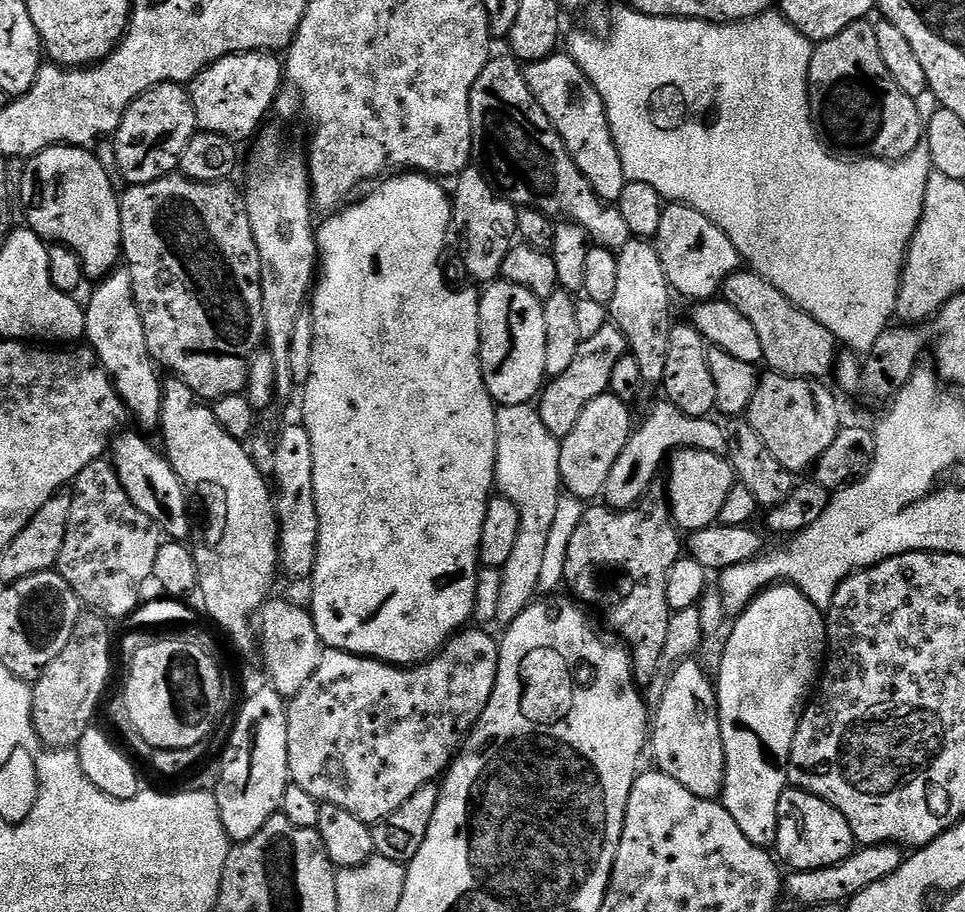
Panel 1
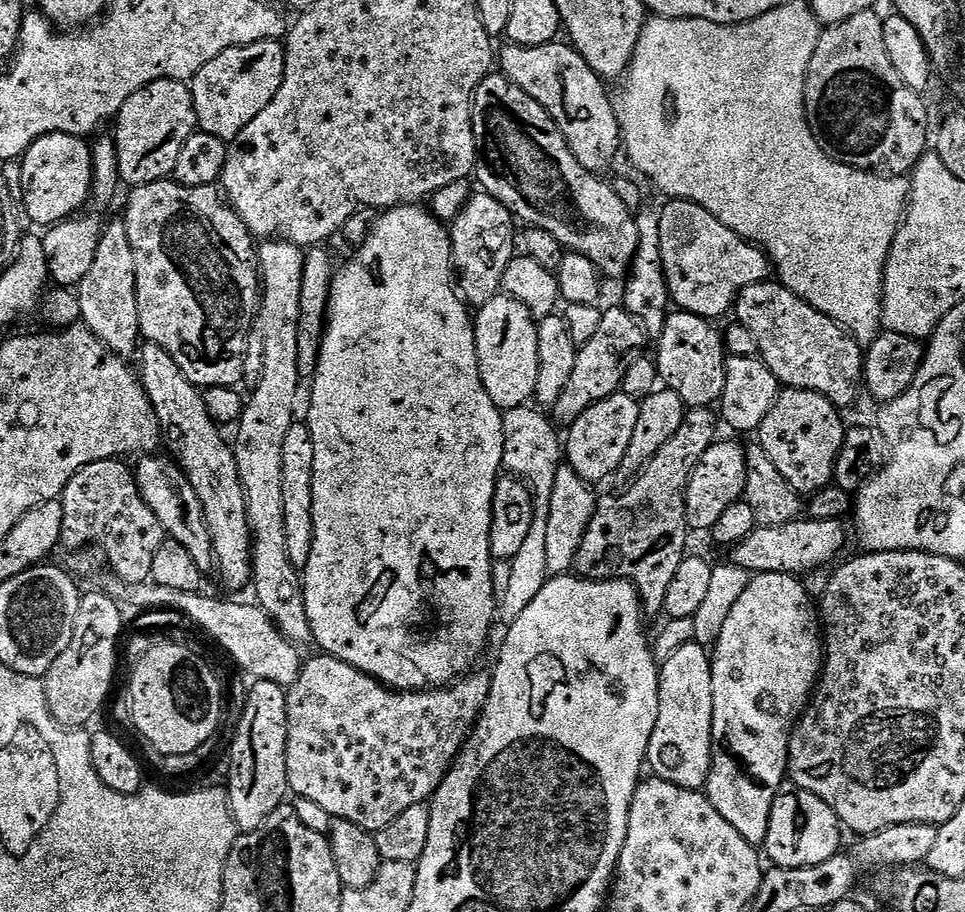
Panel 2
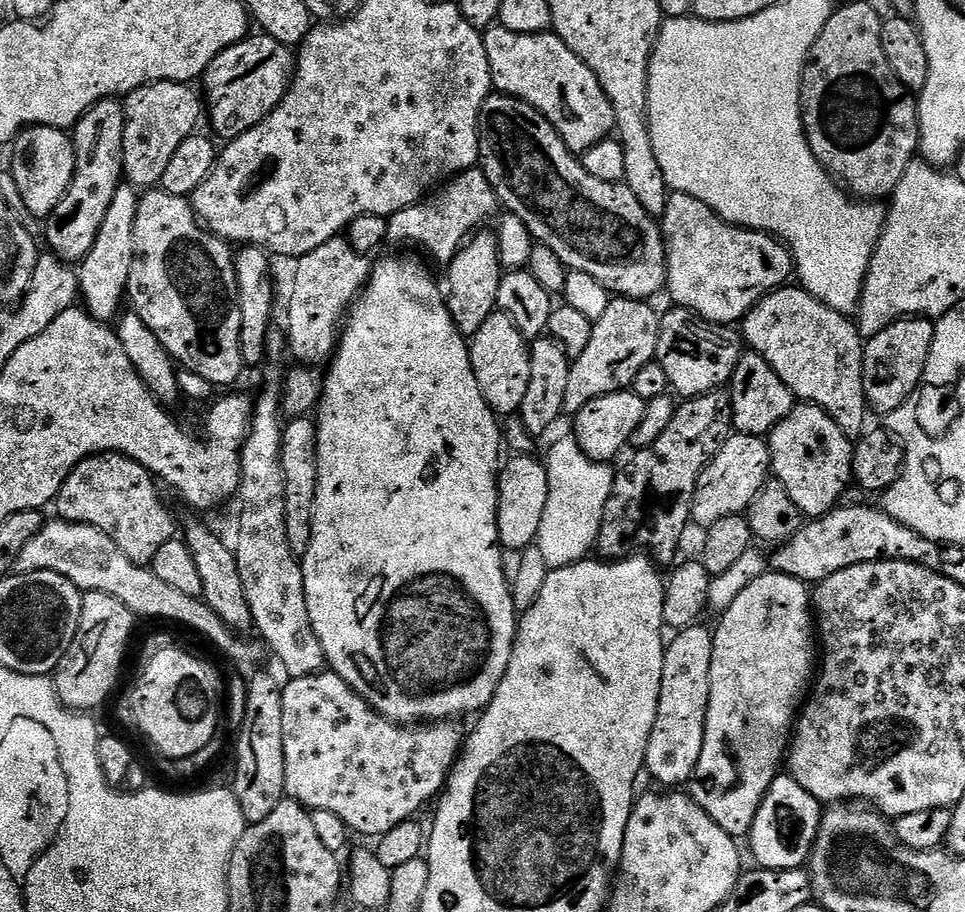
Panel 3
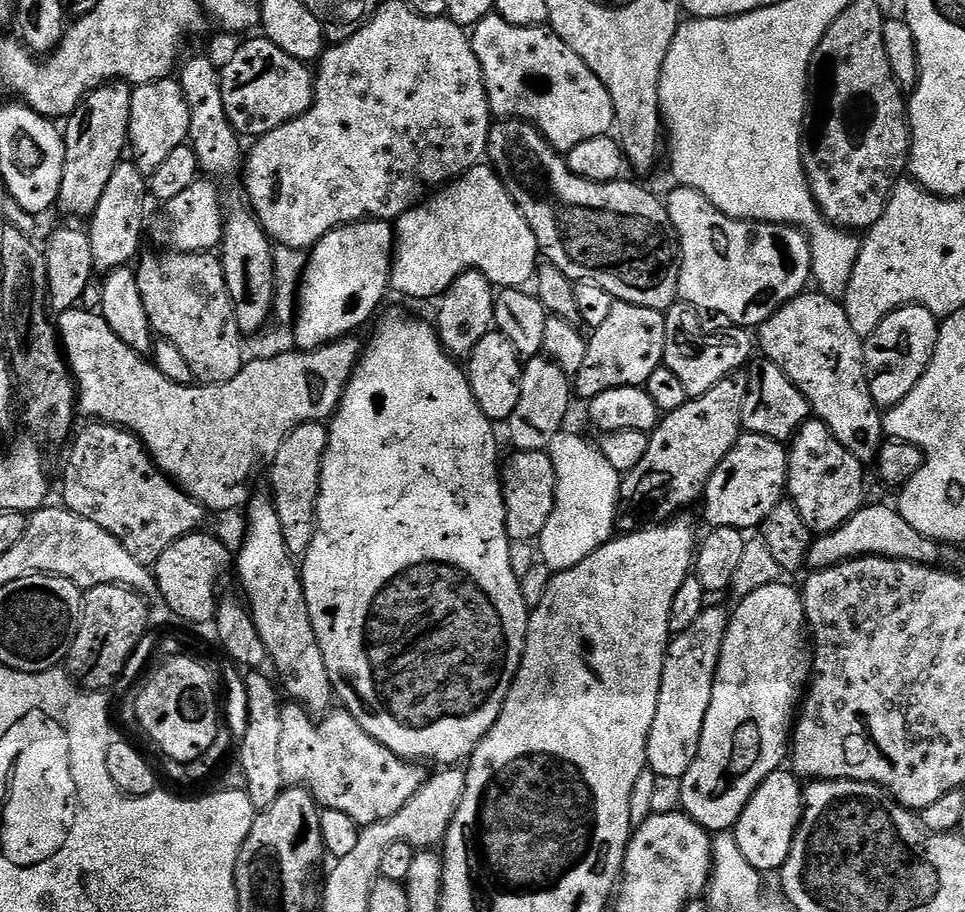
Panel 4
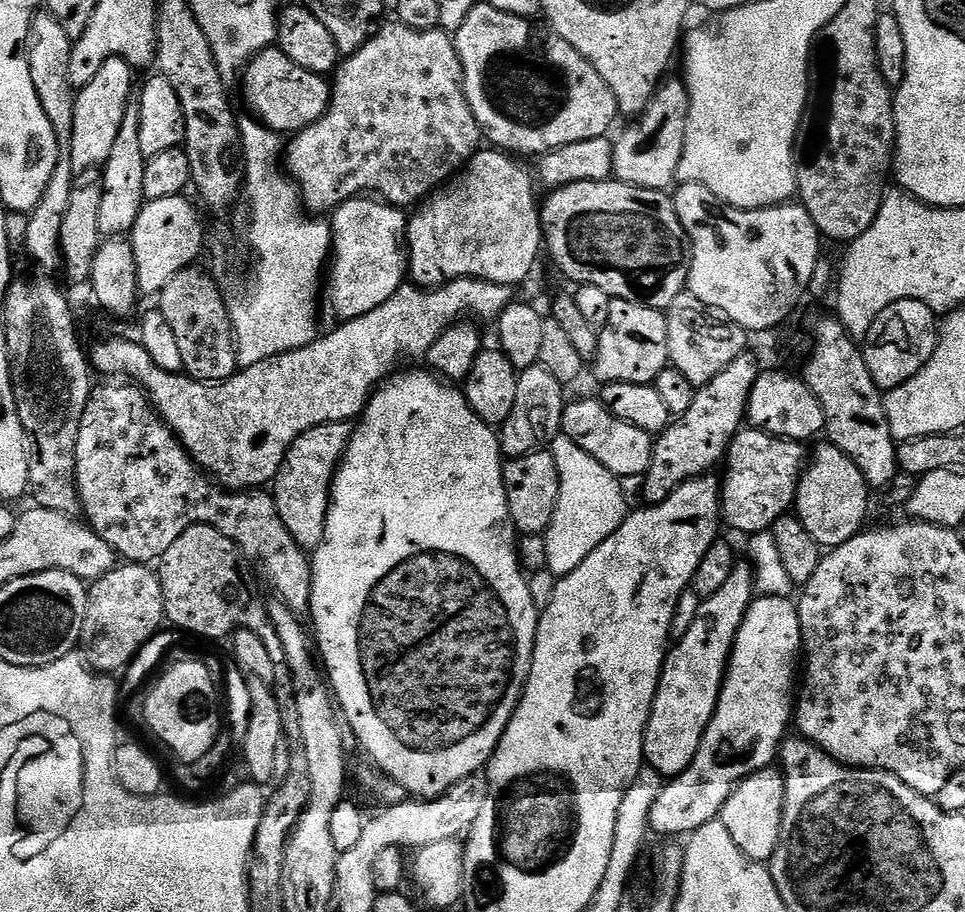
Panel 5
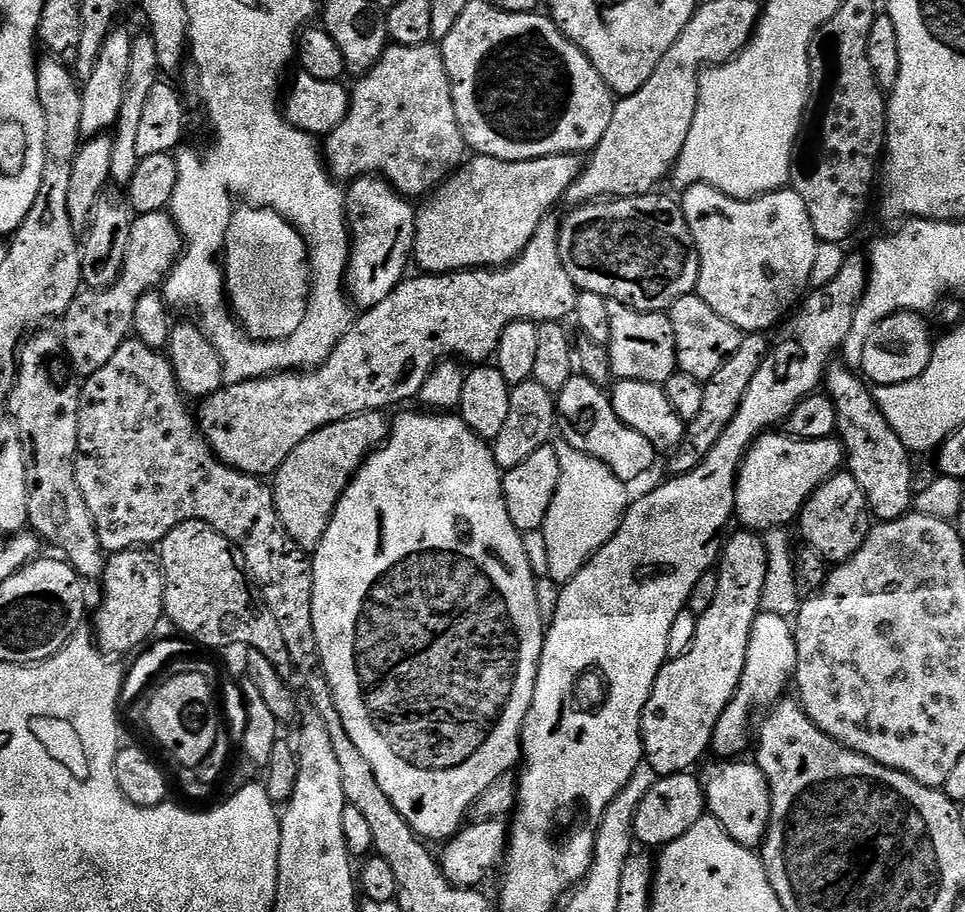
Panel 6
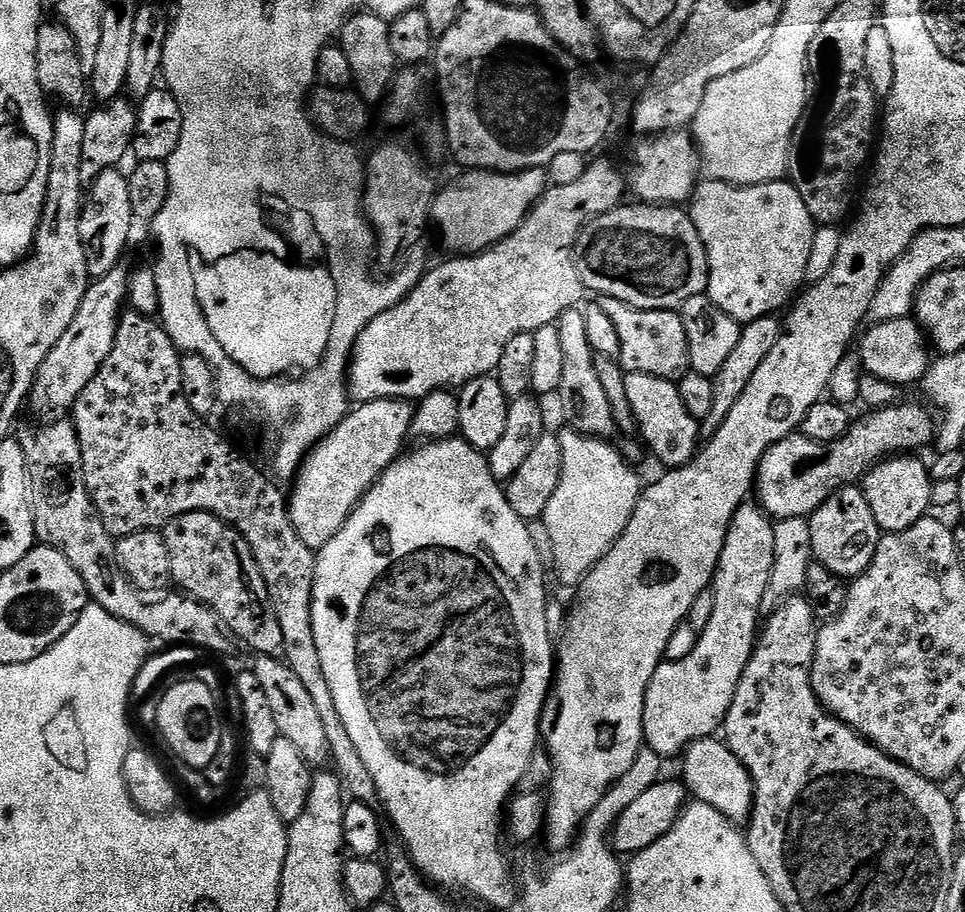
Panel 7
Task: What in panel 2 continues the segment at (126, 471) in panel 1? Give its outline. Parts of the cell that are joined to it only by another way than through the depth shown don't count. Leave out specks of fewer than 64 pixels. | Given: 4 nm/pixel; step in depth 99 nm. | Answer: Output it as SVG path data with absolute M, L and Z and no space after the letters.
M144 454L136 462L137 464L134 464L136 489L146 502L146 506L154 510L154 518L162 522L165 537L186 546L186 550L190 550L190 558L194 558L194 566L198 566L200 572L211 573L210 570L216 568L216 555L206 526L202 502L198 502L198 494L194 494L194 486L188 484L183 472L171 459L163 460L160 454Z

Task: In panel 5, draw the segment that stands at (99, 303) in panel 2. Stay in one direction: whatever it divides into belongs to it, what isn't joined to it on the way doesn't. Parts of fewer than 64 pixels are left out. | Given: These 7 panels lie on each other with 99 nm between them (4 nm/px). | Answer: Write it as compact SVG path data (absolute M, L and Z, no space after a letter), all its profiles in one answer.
M133 98L126 106L126 118L122 118L122 130L118 130L118 138L114 138L114 150L110 150L110 158L102 166L104 193L102 206L98 209L98 226L101 237L120 238L131 233L134 222L146 203L142 190L142 178L146 174L142 154L142 145L138 139L138 122L140 121L140 101Z

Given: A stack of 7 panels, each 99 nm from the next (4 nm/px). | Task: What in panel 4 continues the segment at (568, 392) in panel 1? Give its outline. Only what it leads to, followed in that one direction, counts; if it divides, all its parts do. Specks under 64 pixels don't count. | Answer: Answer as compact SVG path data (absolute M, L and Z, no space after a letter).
M613 303L610 314L602 326L591 329L587 337L586 358L582 370L574 377L574 392L587 402L606 390L618 390L622 386L638 388L647 385L650 374L661 368L666 350L665 313L650 310L646 306Z

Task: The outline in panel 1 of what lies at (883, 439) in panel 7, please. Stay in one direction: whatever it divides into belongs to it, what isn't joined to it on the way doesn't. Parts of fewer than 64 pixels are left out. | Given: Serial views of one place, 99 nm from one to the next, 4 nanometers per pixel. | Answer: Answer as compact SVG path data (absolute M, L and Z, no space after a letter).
M682 448L671 453L667 464L666 495L668 507L672 509L672 522L677 529L691 534L717 523L722 514L722 506L726 506L726 498L730 490L738 483L732 463L724 456L713 452Z

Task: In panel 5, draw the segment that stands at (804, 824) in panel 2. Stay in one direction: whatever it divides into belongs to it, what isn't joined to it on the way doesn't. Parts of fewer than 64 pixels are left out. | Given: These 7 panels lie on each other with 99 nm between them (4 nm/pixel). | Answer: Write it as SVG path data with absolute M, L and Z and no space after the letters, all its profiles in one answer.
M769 766L750 774L730 794L726 806L718 817L730 830L730 838L734 838L734 846L742 850L752 860L771 861L776 853L782 830L782 814L784 813L784 773L779 767Z

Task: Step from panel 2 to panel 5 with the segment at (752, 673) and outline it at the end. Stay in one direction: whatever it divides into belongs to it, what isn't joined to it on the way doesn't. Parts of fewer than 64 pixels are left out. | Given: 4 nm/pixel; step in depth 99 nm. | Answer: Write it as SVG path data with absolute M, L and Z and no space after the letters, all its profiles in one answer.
M757 595L755 599L753 599L751 606L746 610L746 618L742 618L742 626L736 635L736 641L732 647L732 655L728 658L728 672L724 675L724 685L720 691L718 706L714 710L710 726L706 726L706 734L698 746L698 754L694 754L694 762L690 762L690 766L682 775L669 779L667 783L665 783L664 789L658 794L658 802L654 802L654 810L650 810L650 828L653 833L661 832L664 838L684 838L696 832L702 826L706 826L706 822L710 822L719 817L721 810L724 809L726 802L730 798L730 794L746 777L750 774L754 774L758 770L769 767L769 765L777 759L780 745L783 744L786 739L786 733L784 733L784 731L790 728L794 720L794 693L798 688L798 668L796 672L796 659L799 661L801 656L802 641L800 638L800 613L797 605L786 596Z

